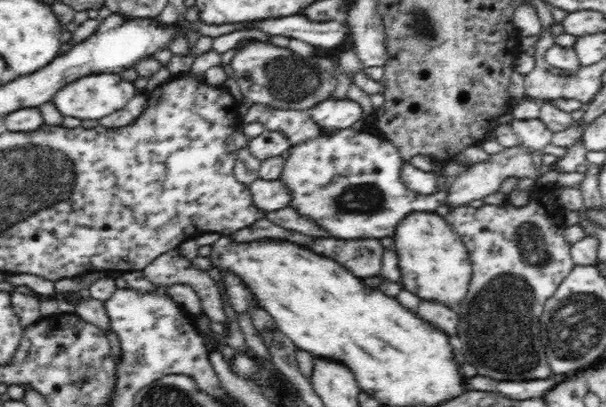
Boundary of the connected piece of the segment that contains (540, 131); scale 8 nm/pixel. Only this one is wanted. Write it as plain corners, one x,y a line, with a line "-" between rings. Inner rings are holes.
539,119
512,121
512,128
521,145
530,151
535,169
543,166
541,149
551,143
553,132

